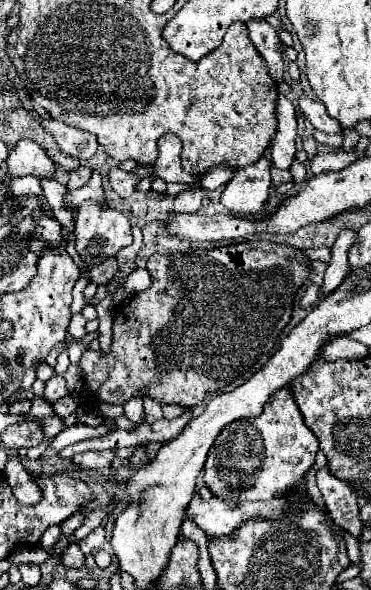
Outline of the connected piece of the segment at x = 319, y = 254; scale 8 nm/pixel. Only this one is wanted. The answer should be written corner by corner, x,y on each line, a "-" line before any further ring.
327,247
319,249
308,249
303,254
312,260
319,260
323,263
329,263
331,260
331,249

